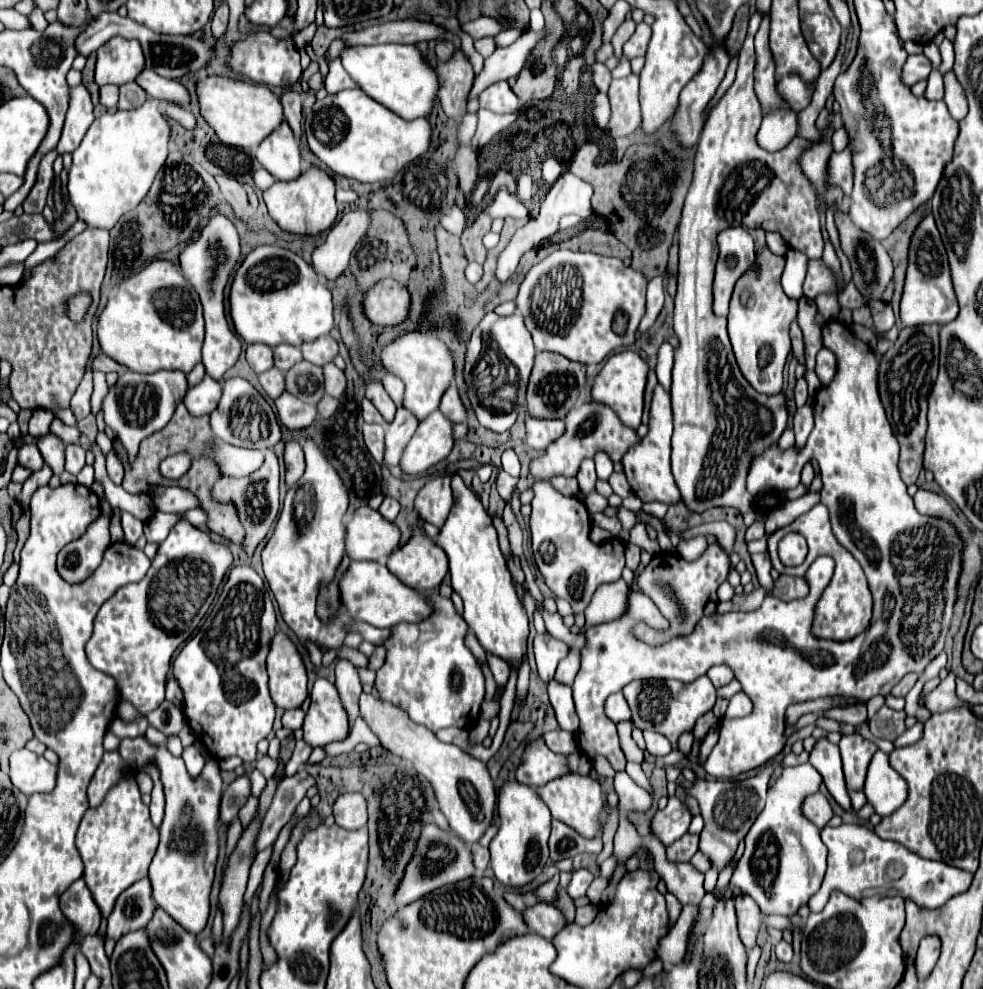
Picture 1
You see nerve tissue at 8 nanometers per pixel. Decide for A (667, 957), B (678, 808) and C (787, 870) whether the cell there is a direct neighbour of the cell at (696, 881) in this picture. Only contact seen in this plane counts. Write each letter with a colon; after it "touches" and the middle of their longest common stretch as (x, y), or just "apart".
A: touches (691, 904)
B: touches (658, 840)
C: apart

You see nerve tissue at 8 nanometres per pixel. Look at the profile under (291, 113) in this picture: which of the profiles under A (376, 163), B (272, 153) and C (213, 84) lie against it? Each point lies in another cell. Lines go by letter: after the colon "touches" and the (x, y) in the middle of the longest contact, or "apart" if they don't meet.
A: touches (302, 123)
B: touches (291, 129)
C: touches (282, 107)

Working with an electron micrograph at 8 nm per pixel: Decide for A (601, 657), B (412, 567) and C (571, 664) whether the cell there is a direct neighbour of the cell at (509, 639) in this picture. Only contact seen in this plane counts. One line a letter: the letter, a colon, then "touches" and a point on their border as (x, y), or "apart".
A: apart
B: touches (444, 552)
C: apart

